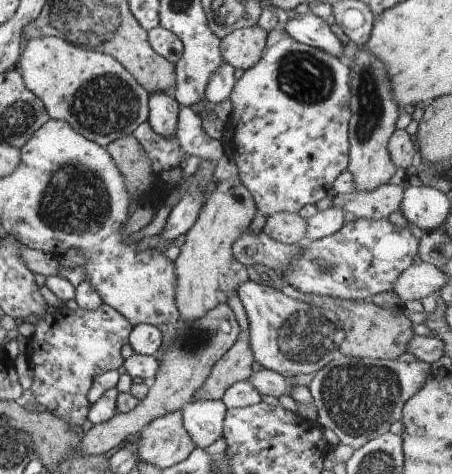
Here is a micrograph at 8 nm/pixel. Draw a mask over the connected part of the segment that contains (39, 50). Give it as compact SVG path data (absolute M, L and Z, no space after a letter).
M56 36L29 38L23 42L17 69L29 91L45 105L50 119L67 123L77 134L100 147L107 148L109 143L132 135L139 125L148 122L150 95L117 59L107 53L75 46Z

